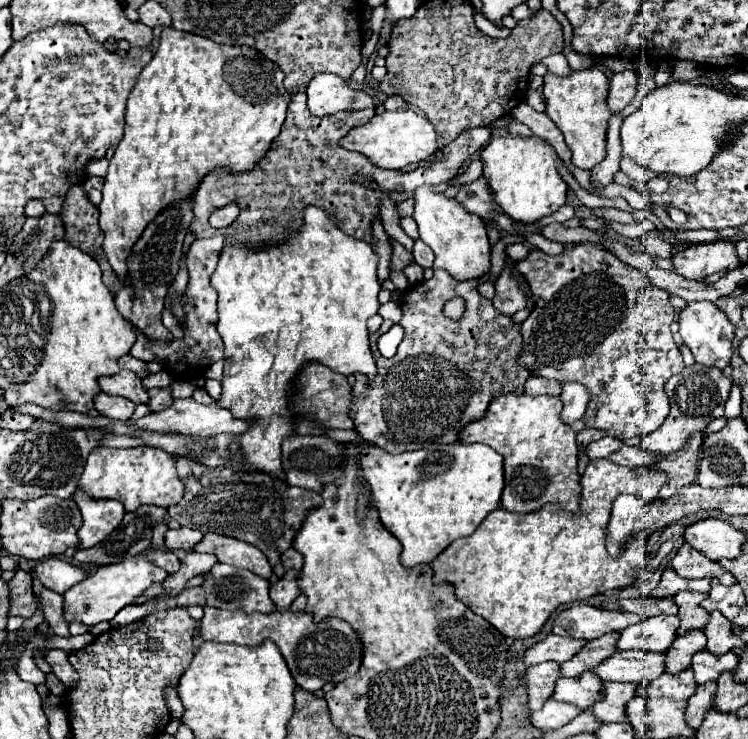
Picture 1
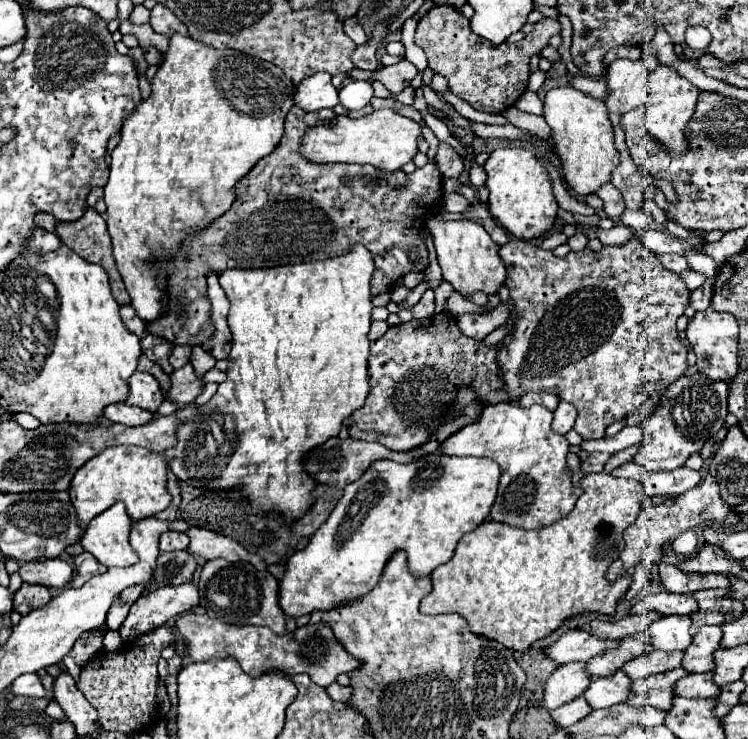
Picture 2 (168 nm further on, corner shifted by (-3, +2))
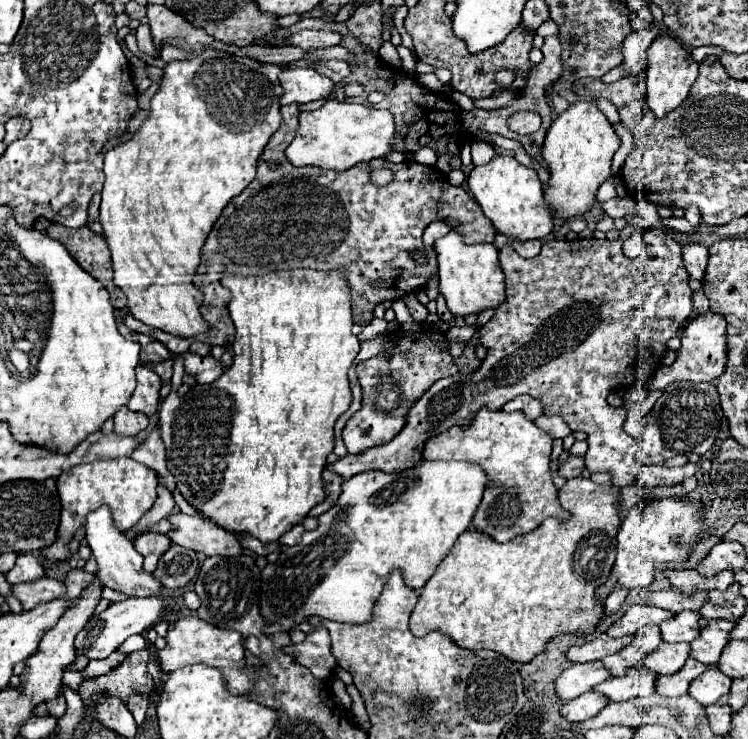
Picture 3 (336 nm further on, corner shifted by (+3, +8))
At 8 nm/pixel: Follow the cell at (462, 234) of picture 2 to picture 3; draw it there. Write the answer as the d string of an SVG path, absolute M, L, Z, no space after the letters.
M451 230L449 234L435 240L435 252L441 278L439 292L445 296L451 314L479 314L483 308L497 308L501 304L505 298L505 282L497 258L497 248L493 244L467 244L457 230Z

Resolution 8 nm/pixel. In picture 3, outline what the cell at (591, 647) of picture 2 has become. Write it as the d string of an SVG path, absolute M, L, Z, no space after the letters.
M599 634L595 640L583 644L583 646L569 646L565 652L567 660L571 662L589 662L589 660L601 660L607 654L613 654L621 650L625 644L629 644L633 636L623 636L623 638L611 638L605 634Z

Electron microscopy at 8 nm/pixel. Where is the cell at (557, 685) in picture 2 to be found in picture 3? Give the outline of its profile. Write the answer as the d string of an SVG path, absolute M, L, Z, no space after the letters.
M599 660L593 662L573 662L569 668L565 668L559 678L555 680L555 694L559 700L567 702L583 692L589 692L595 684L611 678L609 672L599 664Z

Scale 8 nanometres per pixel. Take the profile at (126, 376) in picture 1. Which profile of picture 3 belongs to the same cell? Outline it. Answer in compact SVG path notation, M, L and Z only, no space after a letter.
M139 364L135 368L137 372L137 388L131 394L127 408L135 410L135 412L143 412L147 416L153 416L159 408L159 388L161 388L161 380L159 376L145 368L143 364Z

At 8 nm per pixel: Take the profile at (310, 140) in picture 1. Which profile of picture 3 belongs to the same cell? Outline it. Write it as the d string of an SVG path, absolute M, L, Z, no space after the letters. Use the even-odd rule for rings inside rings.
M299 104L281 106L283 122L259 156L257 176L225 206L201 248L201 266L195 274L195 286L205 296L201 316L209 324L209 332L193 338L181 338L153 330L127 314L125 324L129 330L151 334L173 354L187 352L189 344L195 340L221 346L225 336L233 336L233 324L225 312L229 292L219 284L223 276L259 276L271 270L291 268L333 270L339 266L347 270L347 280L351 284L353 318L359 320L361 312L367 312L363 322L369 322L373 318L369 312L373 312L375 304L397 300L407 292L425 288L431 274L438 272L434 245L425 246L421 242L429 222L457 220L457 230L465 236L465 240L493 242L495 228L475 200L461 186L451 186L433 166L421 166L413 160L403 164L373 160L371 164L357 164L343 172L317 166L293 166L285 156L285 148L291 144L291 136L295 136L299 114ZM375 168L391 168L395 172L395 180L385 188L375 188L369 182L369 174ZM413 252L425 254L427 262L413 258Z

